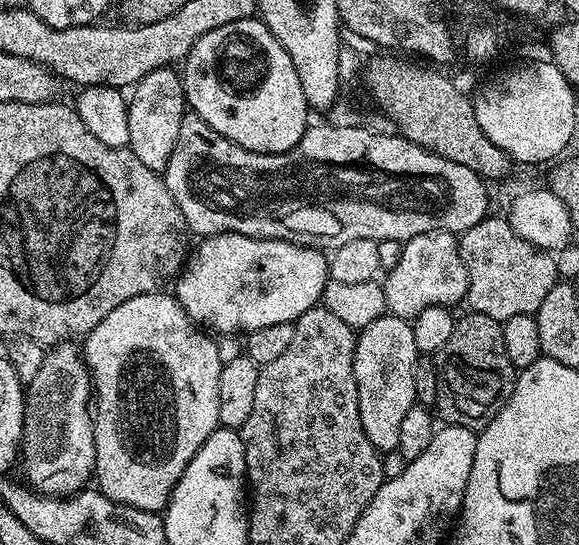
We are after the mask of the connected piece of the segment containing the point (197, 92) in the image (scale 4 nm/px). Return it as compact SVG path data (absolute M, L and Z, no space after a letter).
M259 17L230 21L222 25L222 29L210 29L210 33L198 37L194 49L190 49L187 59L183 60L182 78L187 106L194 114L222 137L259 155L277 155L289 151L298 145L310 126L310 108L302 93L302 81L298 81L294 61L290 61L290 53L282 49L274 33L270 33Z

